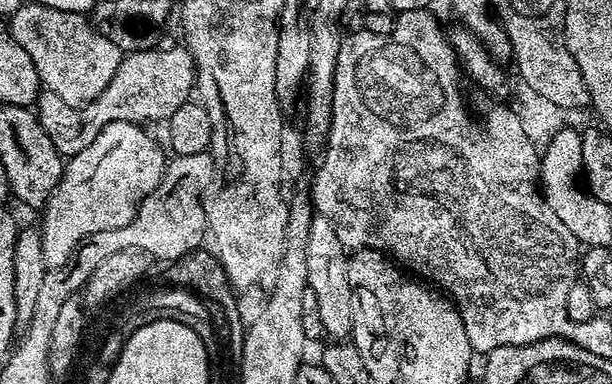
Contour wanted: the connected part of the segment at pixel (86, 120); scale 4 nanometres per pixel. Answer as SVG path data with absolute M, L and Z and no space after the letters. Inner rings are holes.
M181 44L161 49L126 53L111 84L107 84L105 91L86 106L68 106L59 100L59 96L55 96L55 92L42 89L37 96L35 113L43 124L43 132L51 136L51 144L55 144L59 153L72 156L83 152L83 148L87 148L87 144L99 136L103 127L112 122L164 123L184 102L190 101L197 81L197 68L192 56Z

